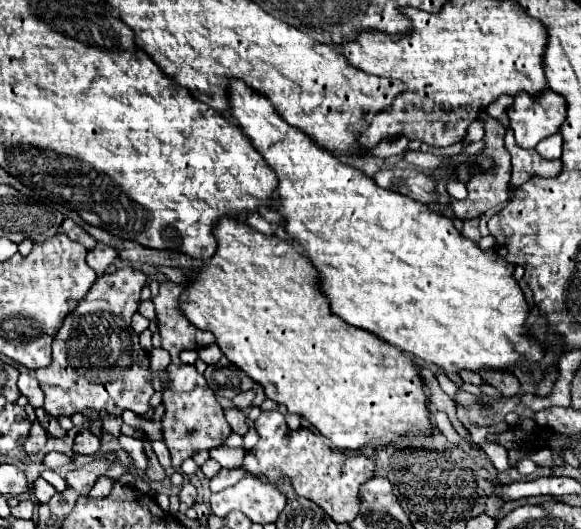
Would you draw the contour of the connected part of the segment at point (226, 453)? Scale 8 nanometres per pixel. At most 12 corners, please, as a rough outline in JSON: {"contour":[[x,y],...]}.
{"contour":[[227,445],[209,451],[221,467],[235,469],[243,463],[245,449]]}

